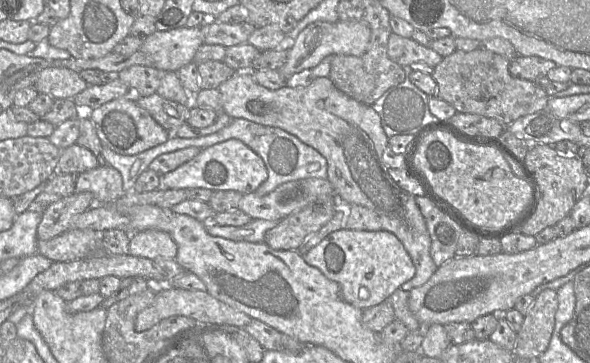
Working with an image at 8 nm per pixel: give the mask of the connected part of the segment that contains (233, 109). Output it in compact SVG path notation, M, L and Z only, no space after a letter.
M250 71L235 72L218 87L218 90L222 96L222 111L232 119L247 119L264 126L283 129L324 156L328 165L327 178L339 201L345 205L361 205L376 213L383 230L393 233L409 254L416 273L412 279L402 284L400 289L410 292L413 288L424 285L431 278L438 267L430 254L431 238L425 219L416 203L415 196L403 190L388 172L388 166L384 163L382 156L389 145L389 137L382 127L379 114L372 106L361 103L340 91L329 77L315 78L306 87L292 88L285 85L271 90L259 85Z

